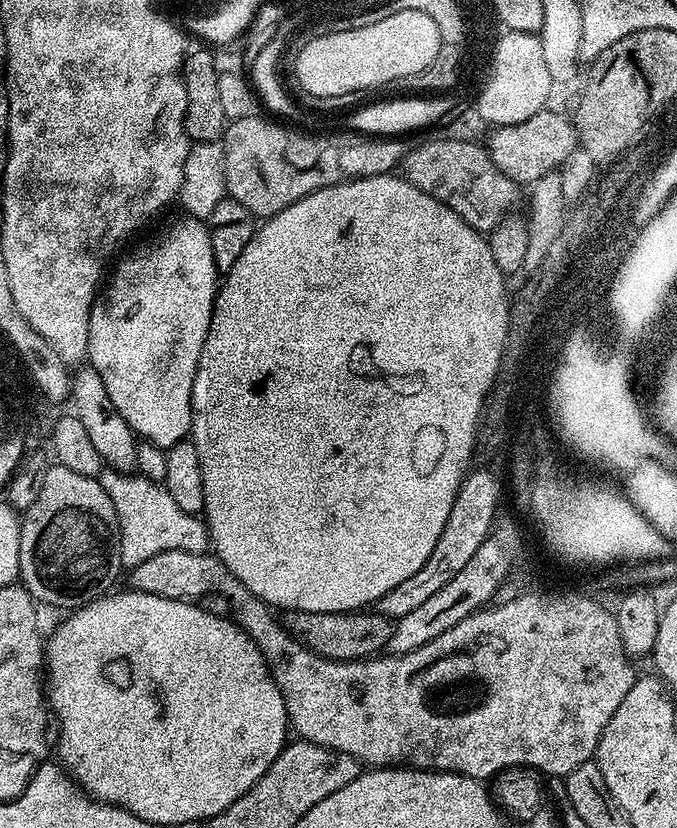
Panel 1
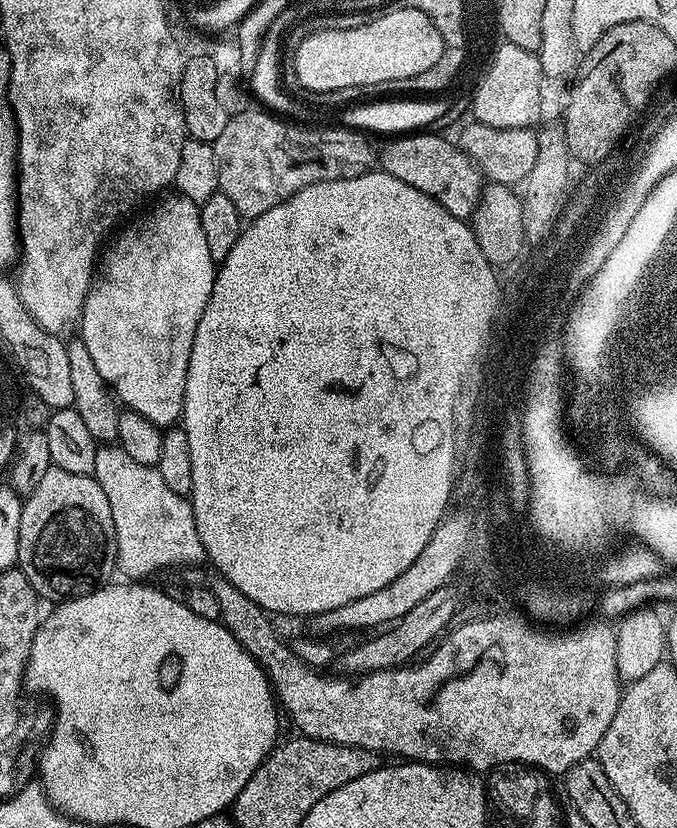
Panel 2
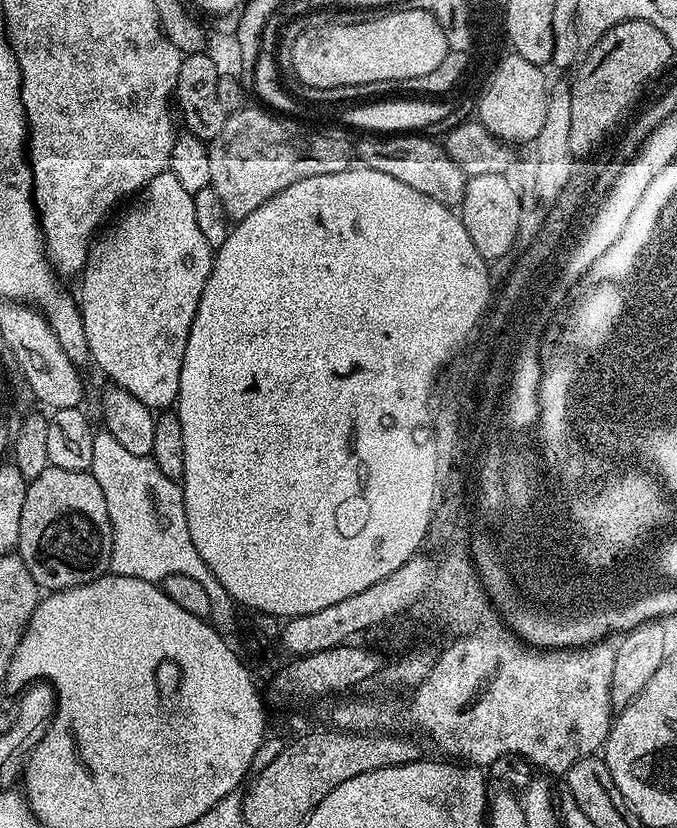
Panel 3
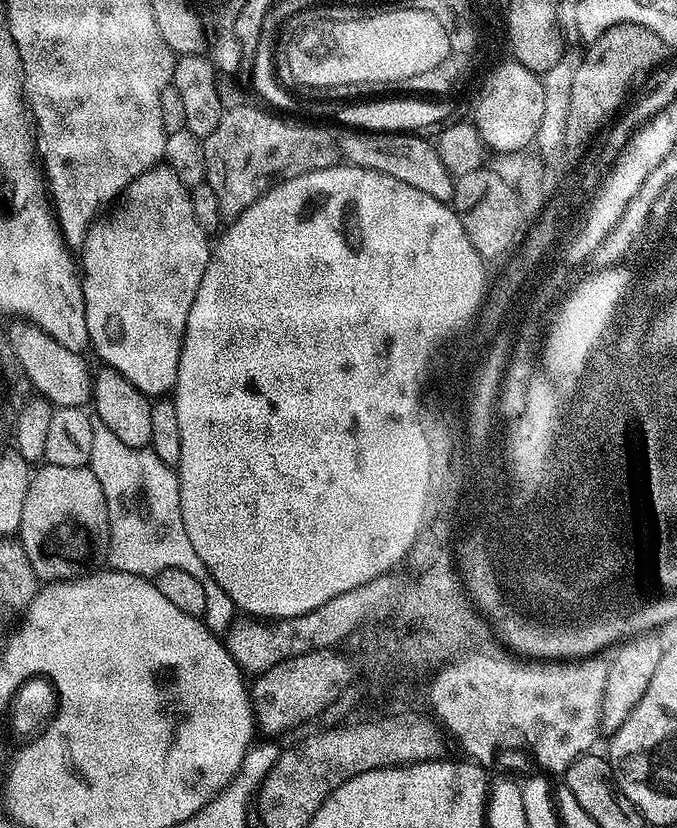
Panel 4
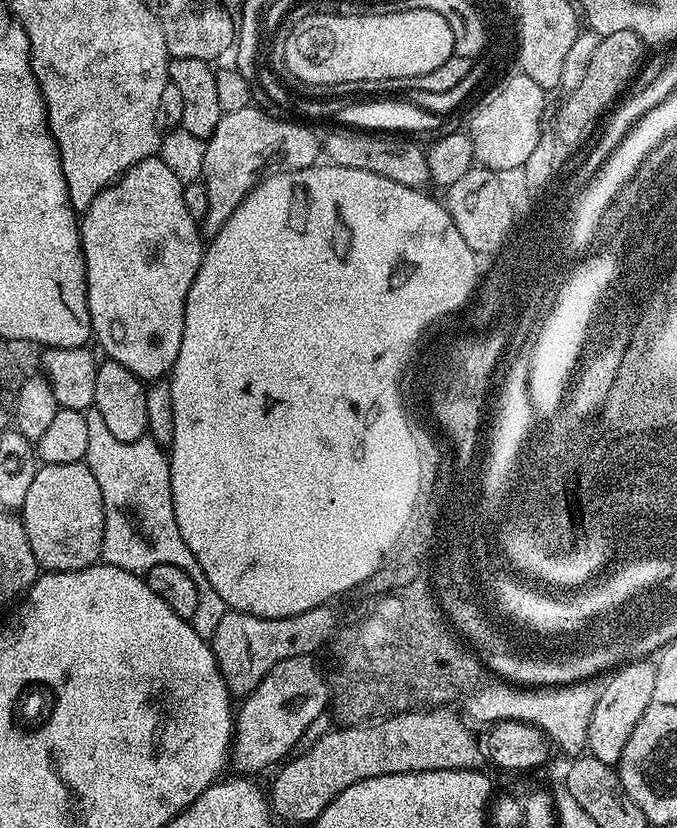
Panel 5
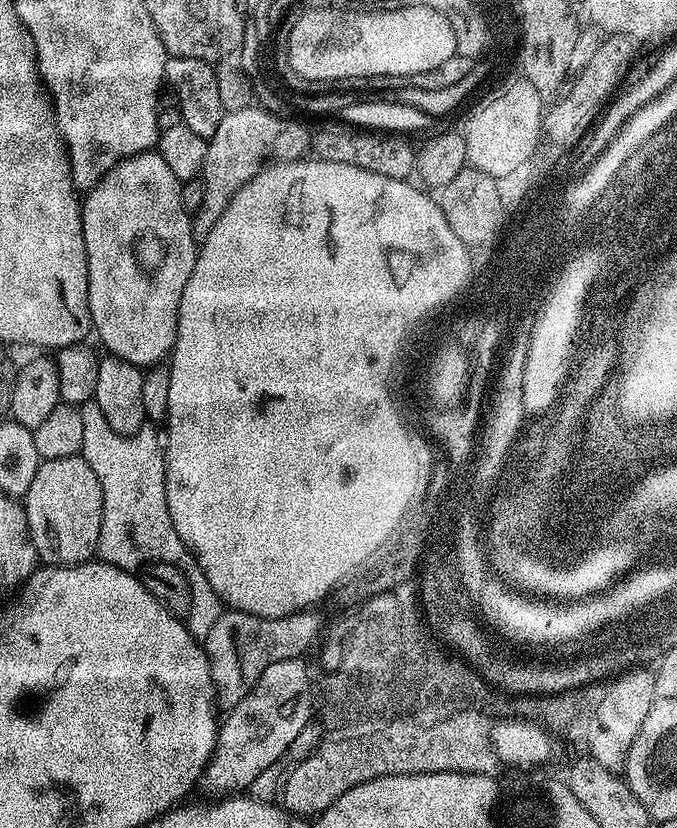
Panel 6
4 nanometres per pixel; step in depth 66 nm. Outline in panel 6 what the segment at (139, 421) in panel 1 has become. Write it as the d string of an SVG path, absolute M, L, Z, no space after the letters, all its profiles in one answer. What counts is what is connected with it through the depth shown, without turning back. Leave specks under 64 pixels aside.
M159 151L140 152L136 156L125 156L90 189L82 200L82 230L86 242L86 258L88 259L88 309L92 315L92 327L95 335L100 335L102 343L113 356L137 366L156 366L169 359L172 347L176 345L176 323L180 312L182 290L186 290L186 282L190 282L190 274L194 270L198 242L192 236L192 217L182 206L180 197L181 181L162 162Z

